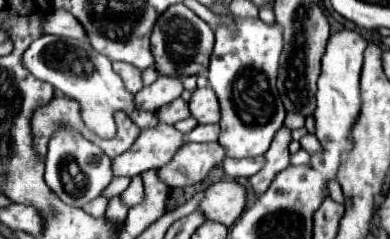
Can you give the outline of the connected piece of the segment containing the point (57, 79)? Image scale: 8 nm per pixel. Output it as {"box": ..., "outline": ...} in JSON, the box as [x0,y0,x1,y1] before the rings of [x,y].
{"box":[24,34,158,138],"outline":[[[46,34],[30,44],[30,48],[24,54],[24,64],[34,76],[50,82],[64,96],[76,100],[80,104],[80,116],[82,116],[86,128],[92,130],[100,138],[114,138],[116,126],[114,126],[112,116],[118,110],[126,112],[128,118],[142,130],[158,126],[158,114],[140,110],[136,106],[136,100],[134,100],[136,94],[126,90],[120,76],[112,70],[110,60],[106,56],[98,54],[86,40],[70,40],[70,38]]]}

